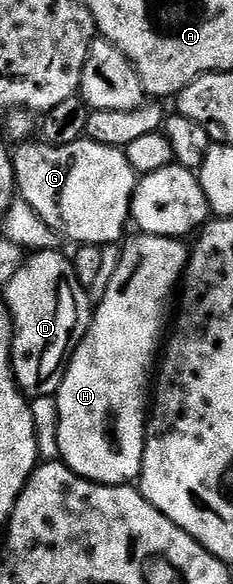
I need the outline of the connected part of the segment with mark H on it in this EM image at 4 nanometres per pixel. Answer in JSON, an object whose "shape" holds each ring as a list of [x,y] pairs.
{"shape":[[[138,234],[129,244],[120,248],[121,260],[113,276],[104,284],[101,304],[96,304],[93,320],[83,341],[73,348],[69,368],[55,396],[59,405],[59,449],[61,459],[77,475],[92,483],[129,485],[141,474],[145,448],[146,411],[151,403],[151,380],[163,343],[161,330],[166,330],[165,310],[169,298],[174,298],[185,274],[190,248],[179,239],[164,239],[154,235]]]}

